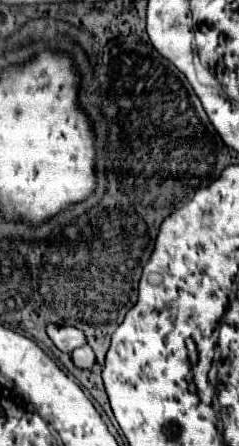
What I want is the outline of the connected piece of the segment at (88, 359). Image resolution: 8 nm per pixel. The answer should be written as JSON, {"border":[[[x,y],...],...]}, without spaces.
{"border":[[[84,345],[84,347],[80,347],[80,349],[76,349],[72,353],[72,361],[80,369],[90,369],[96,363],[96,355],[94,355],[94,351],[92,351],[90,345]]]}

